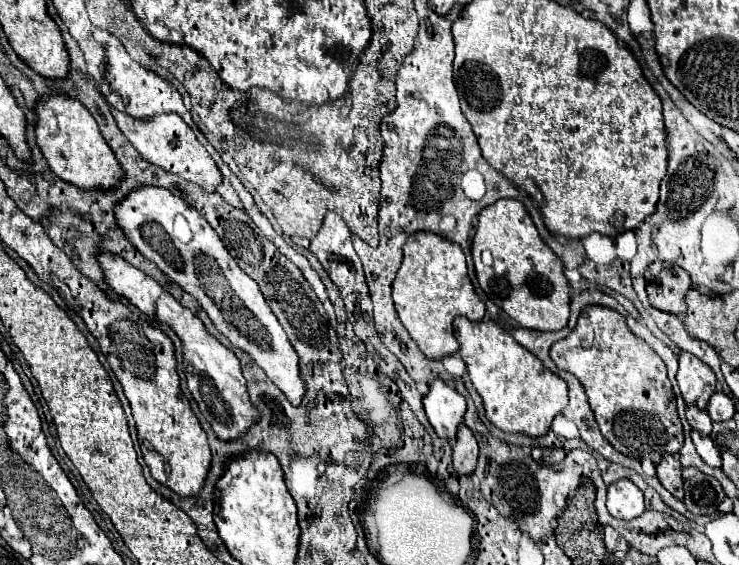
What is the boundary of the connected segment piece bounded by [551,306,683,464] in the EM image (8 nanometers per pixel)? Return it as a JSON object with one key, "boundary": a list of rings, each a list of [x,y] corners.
{"boundary":[[[585,306],[581,310],[581,316],[579,316],[573,332],[567,338],[563,338],[551,346],[551,360],[555,362],[557,368],[563,368],[579,378],[579,382],[583,384],[583,388],[589,396],[589,406],[595,414],[601,434],[621,454],[627,454],[633,458],[649,458],[655,464],[659,464],[659,460],[665,452],[677,454],[681,450],[683,426],[681,426],[681,420],[677,414],[675,394],[673,394],[671,382],[667,378],[665,364],[649,348],[649,344],[645,340],[641,340],[627,328],[625,318],[617,310],[605,308],[605,306]]]}

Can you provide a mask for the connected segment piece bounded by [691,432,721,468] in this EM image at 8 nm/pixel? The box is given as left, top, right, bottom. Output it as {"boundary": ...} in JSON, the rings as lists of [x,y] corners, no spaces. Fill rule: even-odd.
{"boundary":[[[691,432],[691,438],[693,438],[697,454],[703,458],[703,462],[713,466],[713,468],[719,468],[721,466],[721,456],[719,456],[719,450],[713,444],[713,440],[709,436],[699,434],[699,432]]]}

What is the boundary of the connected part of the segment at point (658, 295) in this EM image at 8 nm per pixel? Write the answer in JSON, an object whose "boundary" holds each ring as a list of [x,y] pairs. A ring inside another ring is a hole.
{"boundary":[[[653,262],[645,270],[649,302],[663,312],[671,312],[679,318],[685,316],[685,294],[691,288],[691,278],[681,266]]]}

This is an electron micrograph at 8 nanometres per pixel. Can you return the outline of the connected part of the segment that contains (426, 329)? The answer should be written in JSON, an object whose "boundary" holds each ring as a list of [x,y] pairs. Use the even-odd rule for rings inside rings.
{"boundary":[[[415,232],[407,238],[403,252],[403,264],[393,280],[393,302],[397,314],[419,350],[431,360],[441,360],[459,350],[459,344],[453,338],[453,320],[465,316],[471,322],[479,322],[485,316],[485,304],[475,294],[467,276],[465,254],[459,244],[433,232]]]}

